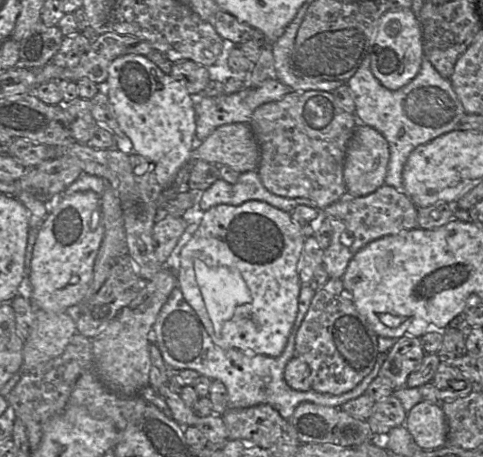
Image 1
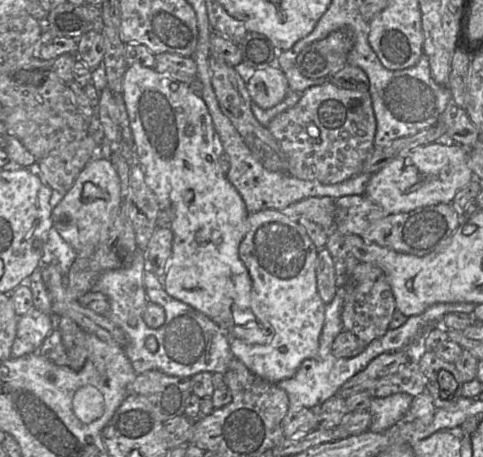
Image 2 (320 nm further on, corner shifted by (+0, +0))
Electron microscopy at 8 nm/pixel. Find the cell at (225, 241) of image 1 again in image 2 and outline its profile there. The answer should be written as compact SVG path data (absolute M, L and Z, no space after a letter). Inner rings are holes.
M264 209L248 215L248 230L239 245L239 257L266 308L274 336L269 344L247 344L235 337L229 337L229 344L234 357L270 383L293 377L304 360L318 354L326 304L317 290L317 253L318 248L305 229L288 211Z

